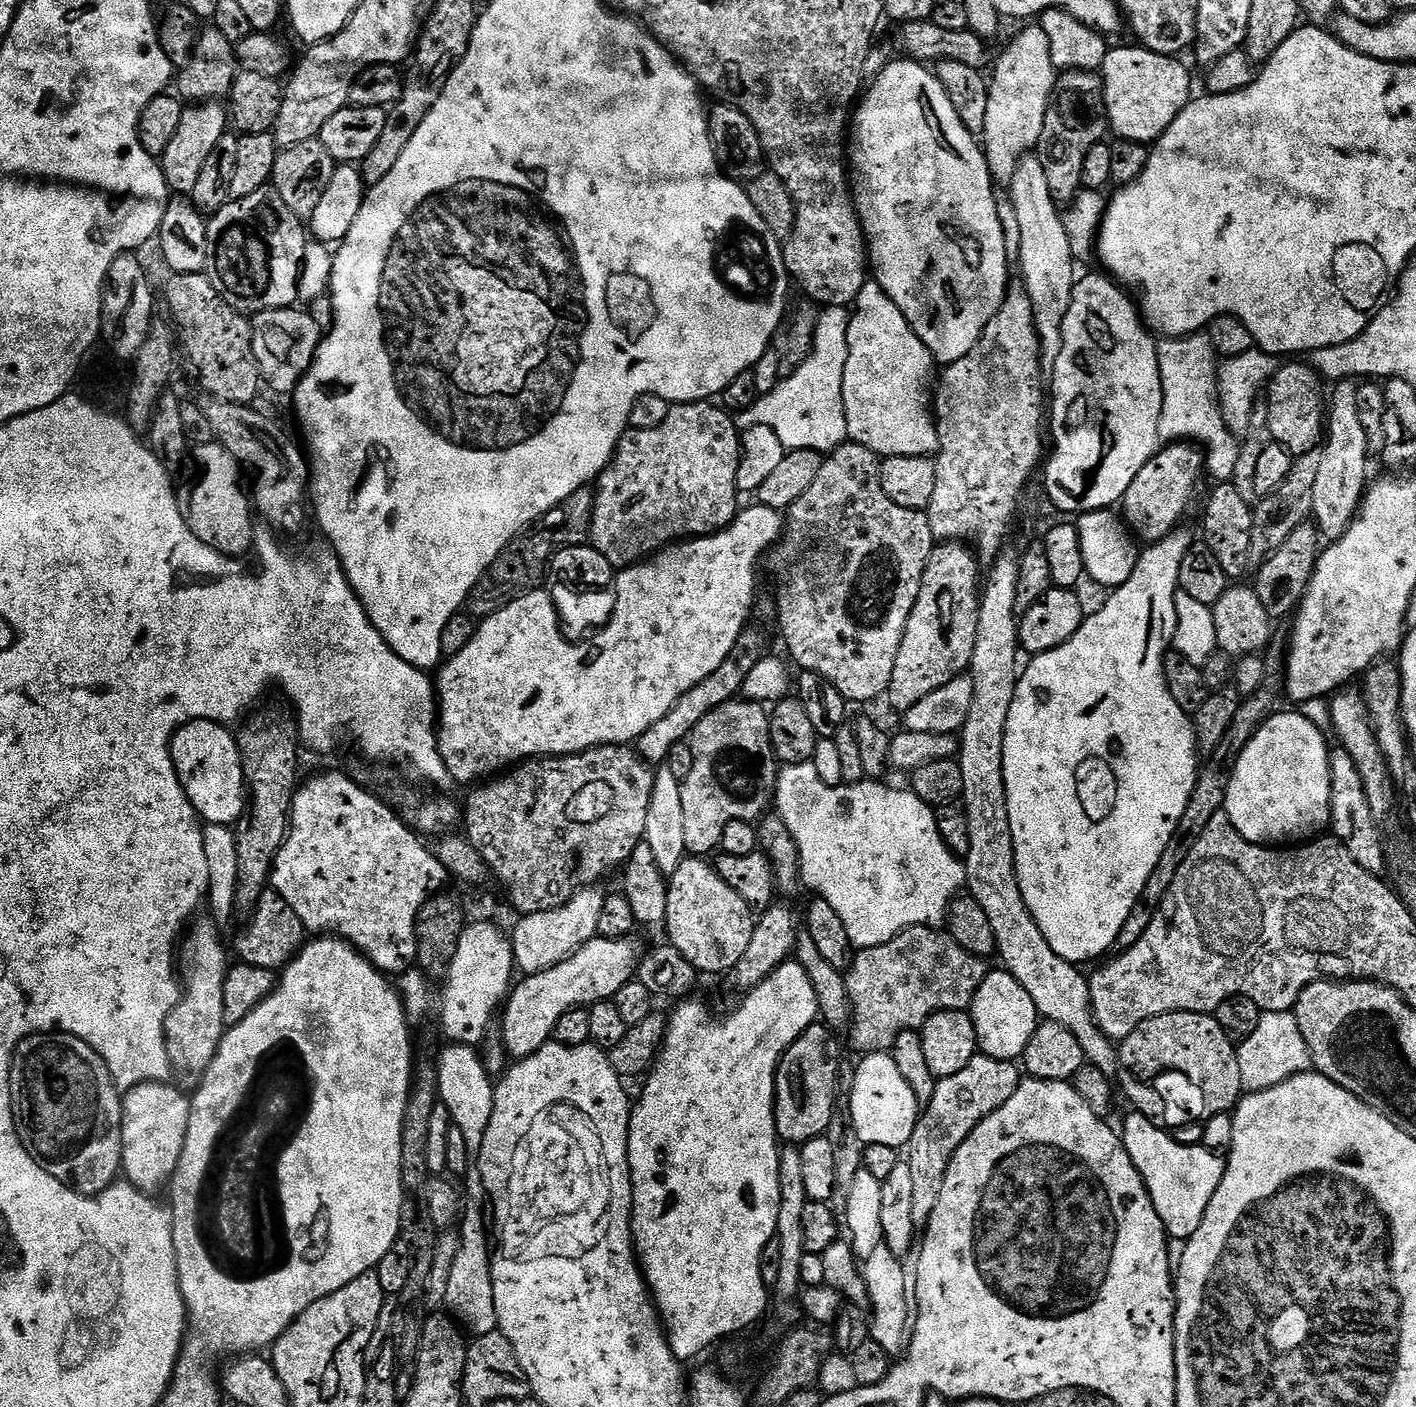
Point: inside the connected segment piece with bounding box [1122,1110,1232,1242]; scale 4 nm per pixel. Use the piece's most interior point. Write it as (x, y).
(1181, 1178)

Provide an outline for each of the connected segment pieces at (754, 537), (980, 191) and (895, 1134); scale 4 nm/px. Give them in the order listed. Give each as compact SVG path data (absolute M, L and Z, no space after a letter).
M753 503L752 508L737 511L736 518L729 528L722 532L716 532L712 536L697 536L683 542L677 542L653 555L651 558L623 569L618 576L618 587L615 589L616 608L609 622L595 634L573 642L567 639L561 632L560 620L556 615L555 602L547 591L537 590L528 592L525 596L519 596L514 602L510 602L502 610L498 610L492 616L485 616L479 621L480 629L472 636L472 641L449 662L439 669L440 681L435 681L434 687L438 693L438 735L440 738L440 753L448 767L448 775L453 781L461 780L462 783L471 785L473 782L483 781L485 778L495 777L513 766L533 758L547 758L550 756L569 756L575 752L584 752L587 748L600 748L603 744L631 745L658 718L690 690L690 686L698 686L702 678L710 678L722 662L734 650L738 638L746 630L749 623L748 615L754 612L757 603L756 596L756 571L760 568L760 559L765 559L766 553L773 546L780 543L784 534L785 517L777 509L767 508L761 504Z
M896 58L867 85L850 120L850 168L855 173L850 180L852 199L856 202L860 225L864 227L870 272L875 283L880 284L882 290L894 302L894 306L902 310L906 322L912 327L914 334L918 334L926 350L930 350L932 359L937 365L947 366L958 362L958 358L966 358L966 354L974 350L982 330L986 330L990 318L998 314L1004 297L1008 295L1010 258L1006 254L1006 238L996 205L998 192L997 189L992 189L994 181L992 172L988 168L988 159L984 157L983 147L978 143L977 137L973 136L970 130L966 130L966 126L962 126L962 118L958 118L958 110L954 110L954 102L950 102L950 94L946 94L942 82L938 82L936 73L931 67L920 64L917 60Z
M891 1051L871 1053L872 1088L857 1087L852 1101L852 1122L861 1142L869 1144L907 1145L914 1134L914 1126L922 1111L922 1106L910 1090L910 1082L902 1078L898 1065L894 1063Z

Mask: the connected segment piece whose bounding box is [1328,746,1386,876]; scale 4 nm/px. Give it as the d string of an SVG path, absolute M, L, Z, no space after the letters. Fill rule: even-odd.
M1336 746L1328 753L1330 762L1330 825L1331 835L1341 840L1350 850L1350 858L1362 866L1370 874L1380 876L1383 868L1386 868L1386 856L1384 860L1384 840L1380 837L1378 818L1370 810L1370 802L1366 798L1366 790L1358 774L1358 766L1354 766L1354 760L1343 746Z

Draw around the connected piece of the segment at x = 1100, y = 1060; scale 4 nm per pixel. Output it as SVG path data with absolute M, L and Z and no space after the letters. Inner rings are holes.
M1005 555L991 565L992 573L987 573L986 583L982 588L980 598L980 613L978 614L978 634L974 642L974 654L970 665L970 679L974 686L974 698L970 706L970 714L966 714L966 722L960 729L958 736L958 763L962 770L963 814L968 819L968 834L970 838L969 854L964 860L966 873L966 888L970 895L982 906L982 910L989 920L990 930L993 931L995 951L1002 963L1008 967L1008 972L1024 987L1026 995L1032 999L1031 1007L1044 1020L1057 1020L1074 1038L1078 1038L1078 1046L1082 1046L1084 1059L1093 1064L1102 1074L1109 1078L1118 1072L1118 1048L1107 1034L1096 1024L1096 1017L1092 1015L1092 999L1088 989L1089 977L1080 973L1081 969L1069 962L1058 958L1054 950L1050 950L1050 942L1038 930L1026 902L1022 898L1022 890L1018 886L1016 873L1016 859L1014 858L1014 842L1010 830L1010 814L1006 802L1006 782L1004 781L1004 739L1006 738L1006 714L1010 714L1010 702L1014 702L1014 690L1018 679L1016 668L1016 652L1018 653L1018 613L1016 611L1015 595L1018 594L1018 570L1020 561L1014 555Z

